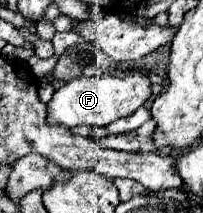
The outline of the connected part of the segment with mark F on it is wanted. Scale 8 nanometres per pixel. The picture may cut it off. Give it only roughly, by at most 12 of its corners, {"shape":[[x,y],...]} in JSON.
{"shape":[[76,78],[48,102],[50,126],[108,126],[150,98],[150,80]]}

